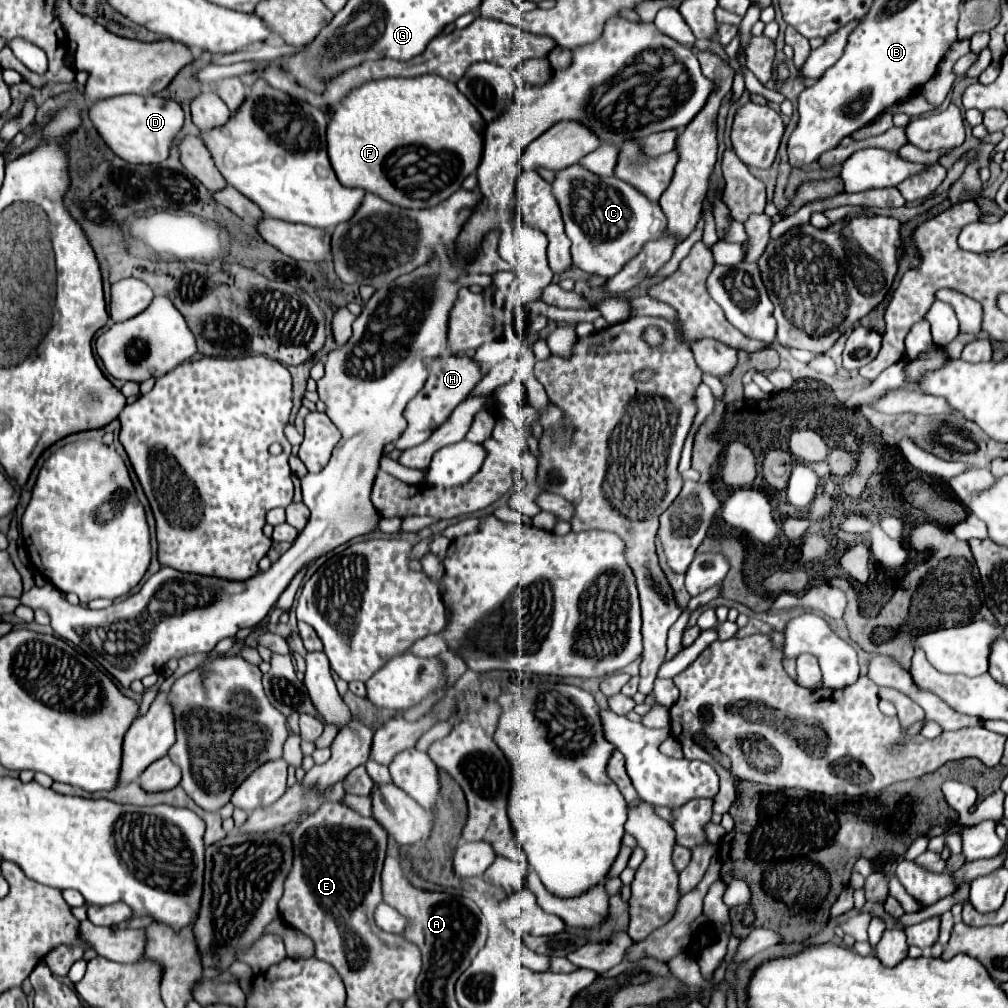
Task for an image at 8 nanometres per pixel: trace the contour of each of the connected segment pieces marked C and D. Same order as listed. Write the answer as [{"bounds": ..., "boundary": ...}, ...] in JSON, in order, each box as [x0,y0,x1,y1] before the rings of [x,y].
[{"bounds":[552,164,666,278],"boundary":[[[574,164],[572,168],[556,172],[552,190],[562,210],[566,234],[572,240],[572,264],[588,274],[602,278],[614,276],[646,242],[660,238],[666,230],[666,216],[660,204],[648,200],[620,178],[600,178],[580,164]]]},{"bounds":[90,94,184,164],"boundary":[[[124,94],[100,100],[98,104],[90,106],[90,122],[96,128],[98,136],[106,142],[108,148],[116,156],[120,156],[126,162],[144,162],[144,164],[158,164],[168,158],[170,144],[178,136],[182,124],[184,124],[184,112],[182,108],[168,98],[160,96],[136,96],[136,94]]]}]

